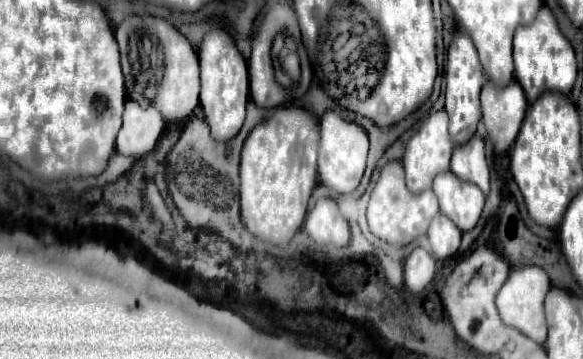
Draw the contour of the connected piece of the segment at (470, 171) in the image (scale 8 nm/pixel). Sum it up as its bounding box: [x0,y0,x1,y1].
[451,136,489,194]

